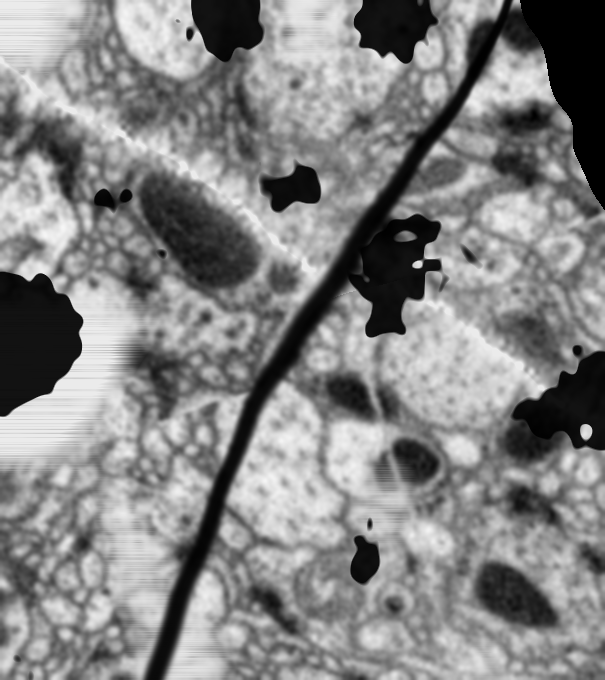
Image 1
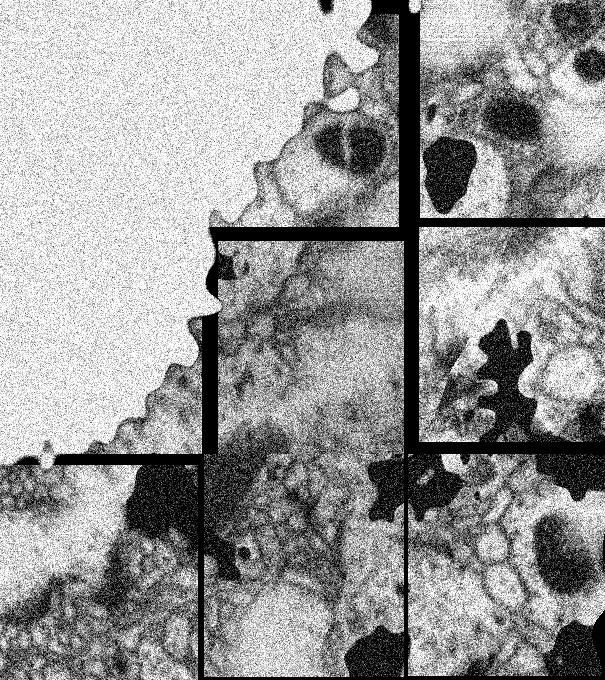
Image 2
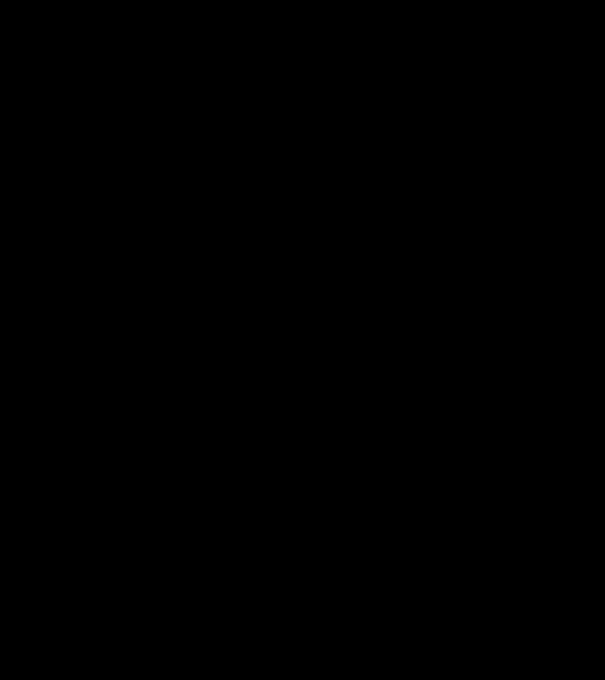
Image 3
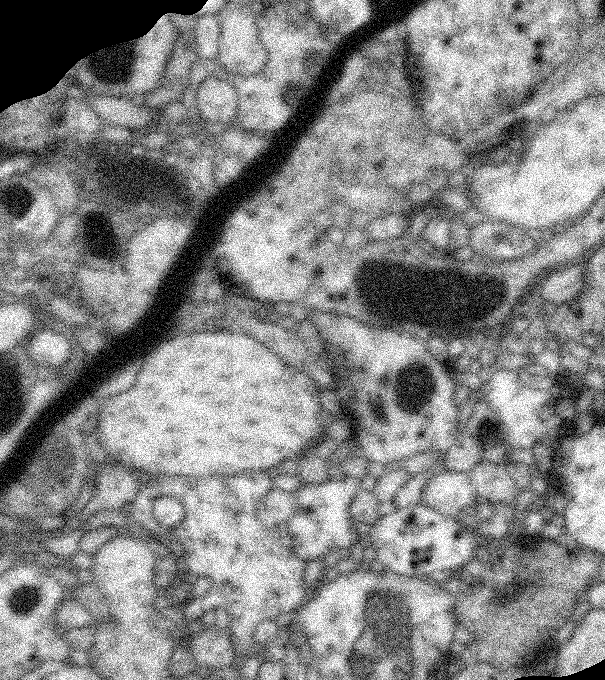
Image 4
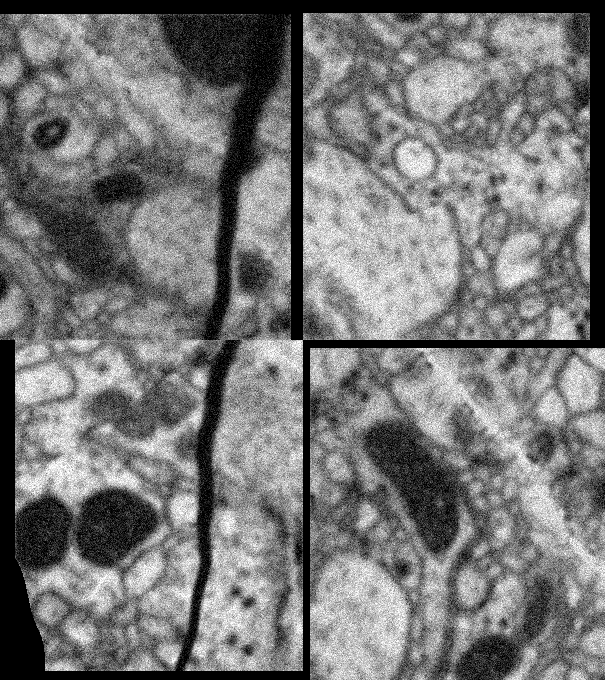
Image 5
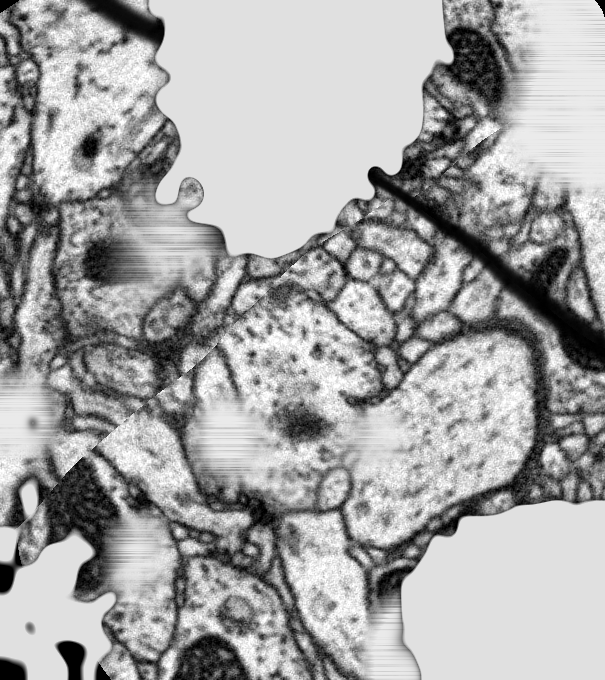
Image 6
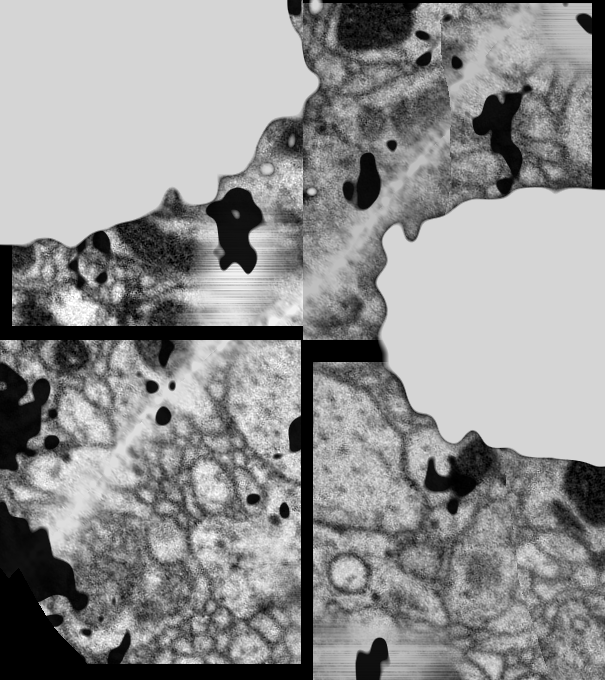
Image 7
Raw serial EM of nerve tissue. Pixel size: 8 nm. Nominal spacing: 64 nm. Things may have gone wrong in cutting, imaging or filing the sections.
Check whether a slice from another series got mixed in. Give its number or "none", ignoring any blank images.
6

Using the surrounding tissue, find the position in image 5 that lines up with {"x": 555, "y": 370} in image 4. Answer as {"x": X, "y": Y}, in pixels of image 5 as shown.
{"x": 541, "y": 546}

